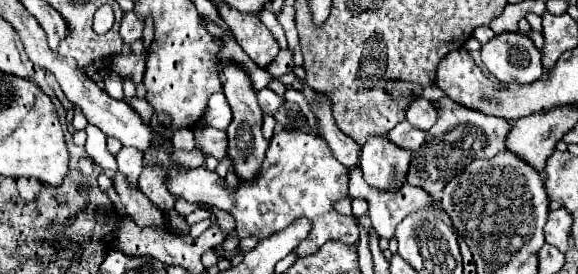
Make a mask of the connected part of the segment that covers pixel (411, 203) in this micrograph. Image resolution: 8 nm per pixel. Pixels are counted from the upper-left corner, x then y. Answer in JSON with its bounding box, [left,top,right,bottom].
[349,168,451,238]

